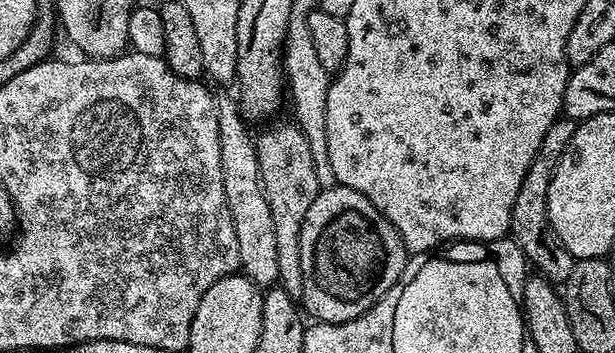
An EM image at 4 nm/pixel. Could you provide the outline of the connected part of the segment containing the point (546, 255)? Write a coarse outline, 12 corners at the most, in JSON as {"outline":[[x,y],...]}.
{"outline":[[575,122],[548,127],[512,203],[509,236],[537,276],[564,283],[576,258],[548,219],[548,187]]}

